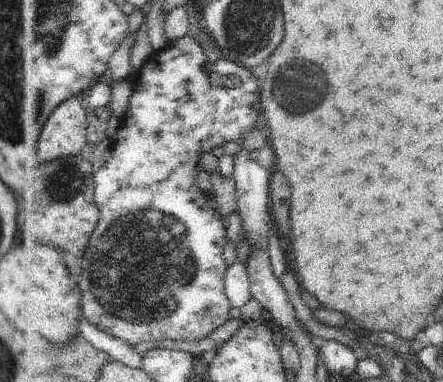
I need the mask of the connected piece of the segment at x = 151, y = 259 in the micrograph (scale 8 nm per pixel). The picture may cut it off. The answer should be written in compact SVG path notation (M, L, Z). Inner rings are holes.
M187 35L176 41L164 51L153 53L150 60L139 71L139 79L133 84L134 91L129 101L127 116L122 119L122 127L115 135L114 151L111 160L96 175L96 199L99 208L102 209L102 222L95 231L88 253L83 260L83 274L81 275L80 288L83 291L82 302L83 315L91 323L97 325L102 331L112 334L114 337L130 342L135 347L146 348L152 341L197 341L211 338L216 332L227 326L232 319L235 308L226 291L226 278L230 267L225 259L227 249L228 222L223 220L220 213L215 211L205 191L197 187L197 165L200 165L203 153L211 152L211 149L227 145L229 142L241 143L248 141L249 137L261 127L261 120L266 115L263 104L263 80L253 75L253 70L237 64L227 57L221 58L216 63L209 59L209 55L203 51L204 43L195 41L191 35Z

